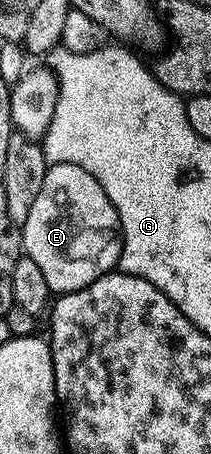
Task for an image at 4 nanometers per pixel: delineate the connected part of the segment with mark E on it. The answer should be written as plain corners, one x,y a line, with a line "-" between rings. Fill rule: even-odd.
54,164
44,174
42,189
30,205
30,217
22,224
22,251
29,255
46,276
49,292
67,293
77,291
102,276
109,274
120,262
121,233
119,215
110,197
85,169
72,164

